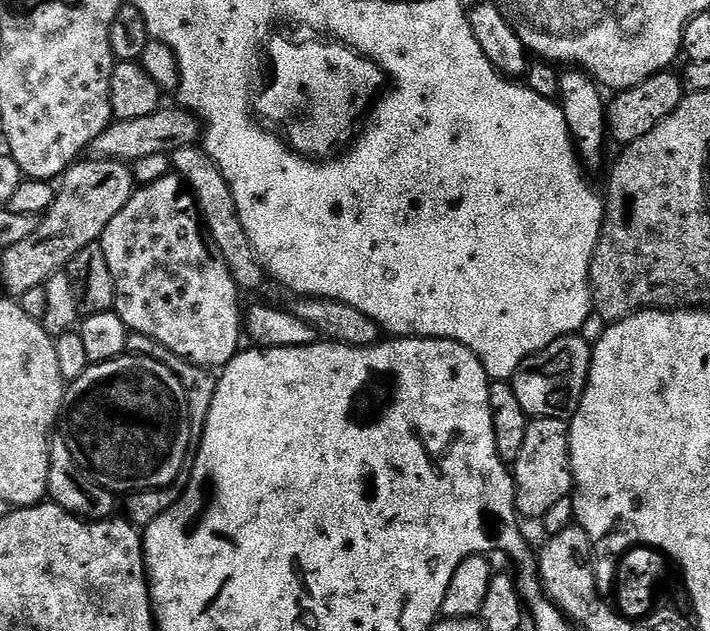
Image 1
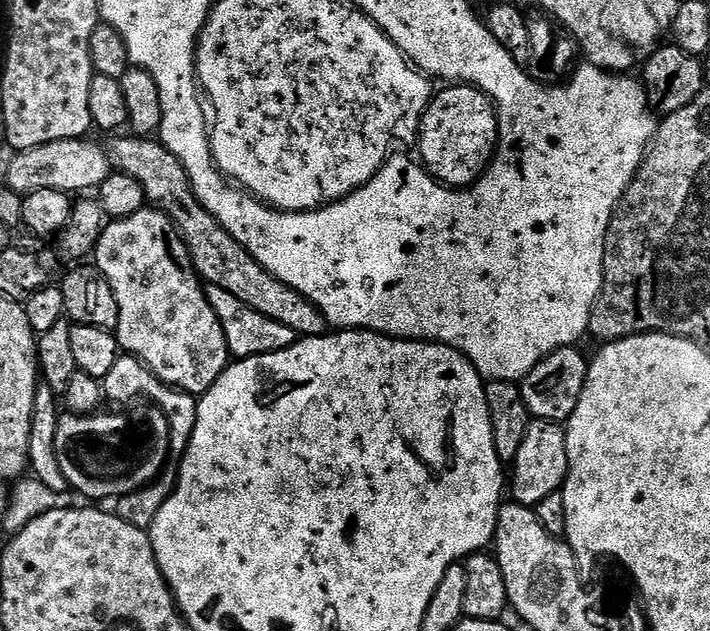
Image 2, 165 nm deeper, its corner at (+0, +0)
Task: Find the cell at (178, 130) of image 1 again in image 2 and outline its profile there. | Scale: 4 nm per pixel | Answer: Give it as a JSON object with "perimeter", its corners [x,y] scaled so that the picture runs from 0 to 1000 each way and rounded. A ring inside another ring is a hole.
{"perimeter":[[[93,219],[87,225],[65,225],[65,231],[23,241],[3,279],[4,290],[32,312],[48,307],[48,301],[87,301],[97,307],[124,307],[128,298],[139,301],[161,268],[148,230],[127,223],[124,219]]]}

